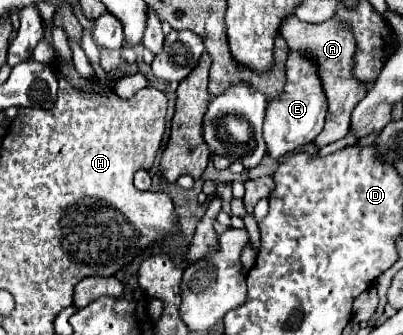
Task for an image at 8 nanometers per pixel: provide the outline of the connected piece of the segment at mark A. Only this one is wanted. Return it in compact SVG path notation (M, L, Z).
M289 16L283 24L281 24L281 36L285 38L287 46L303 56L307 56L309 60L313 60L313 64L317 66L317 74L323 86L323 92L327 96L327 118L325 118L325 128L323 132L317 136L317 140L313 140L315 148L323 148L331 142L341 140L347 132L349 132L349 118L353 108L357 106L357 102L361 100L361 96L365 96L367 88L363 88L353 76L351 76L351 66L353 66L353 54L355 54L355 40L349 32L345 32L345 28L337 26L337 22L323 22L323 24L305 24L301 22L297 16Z

